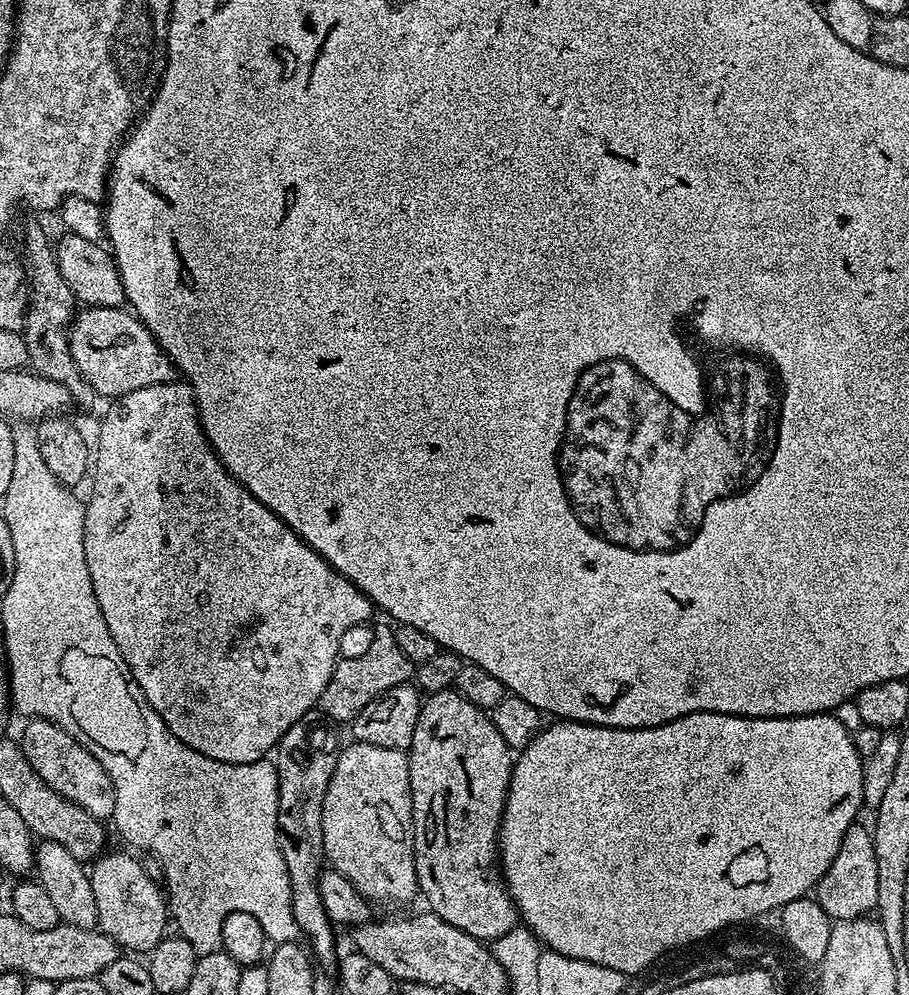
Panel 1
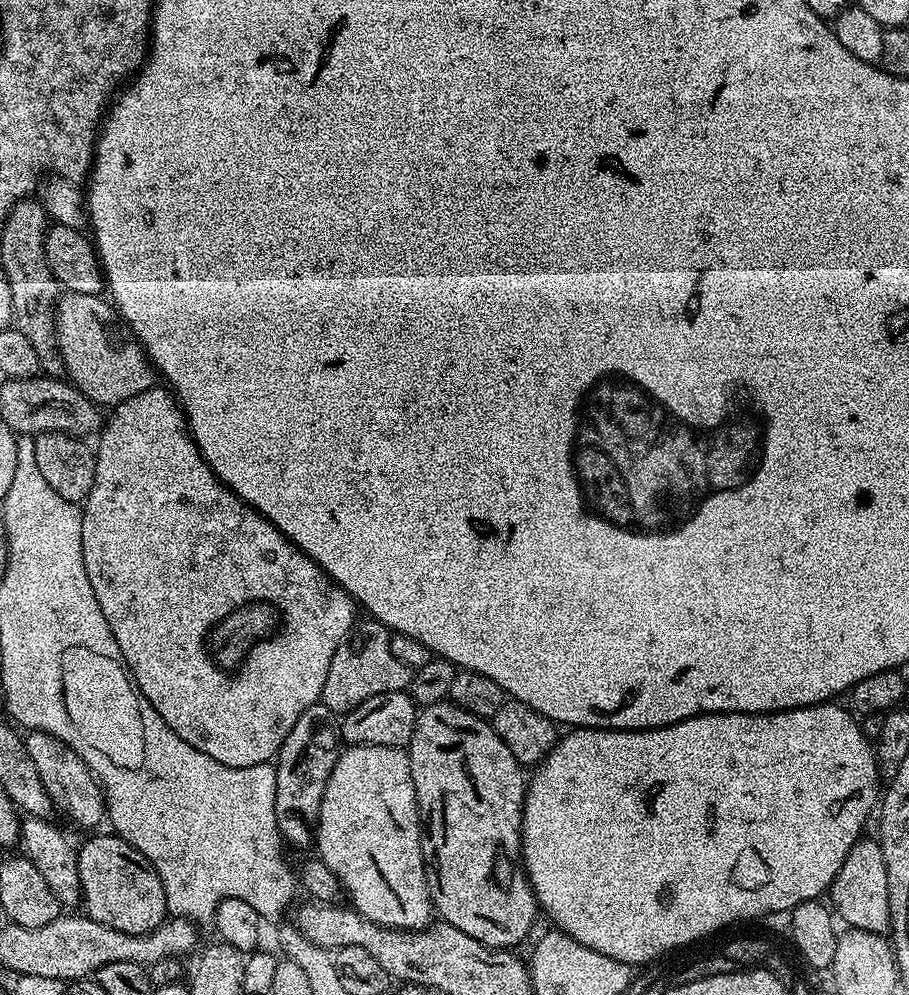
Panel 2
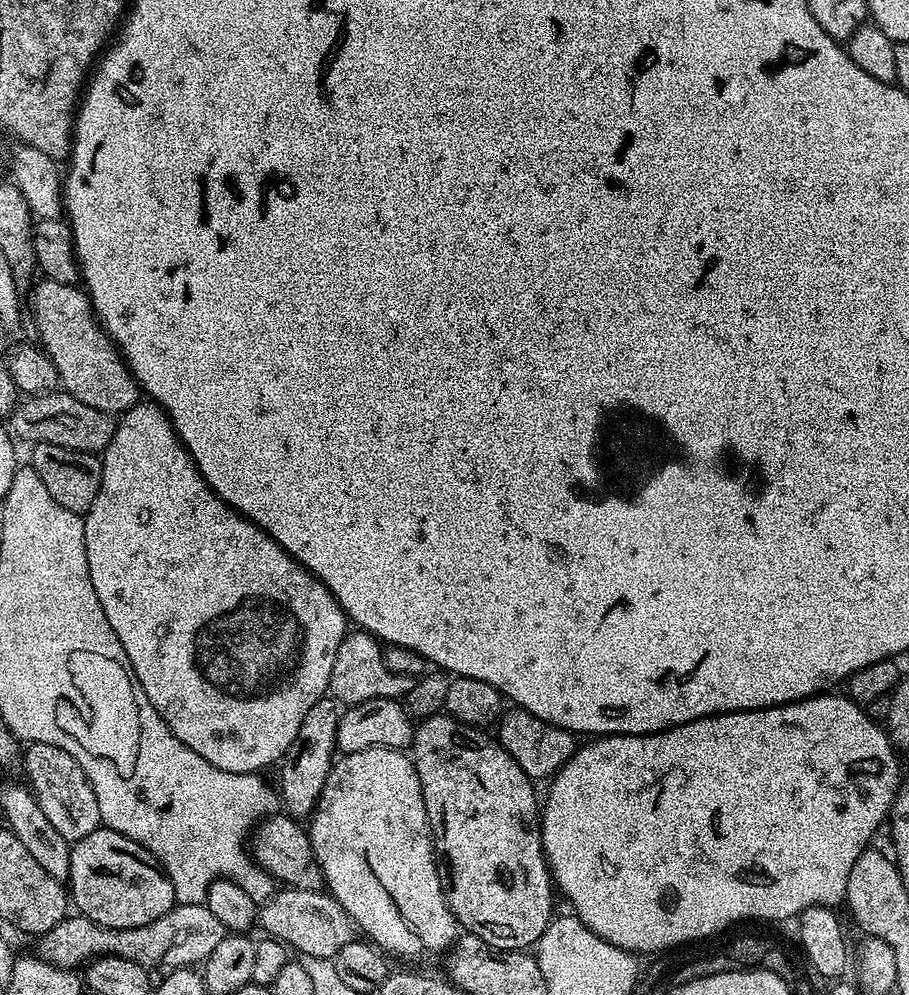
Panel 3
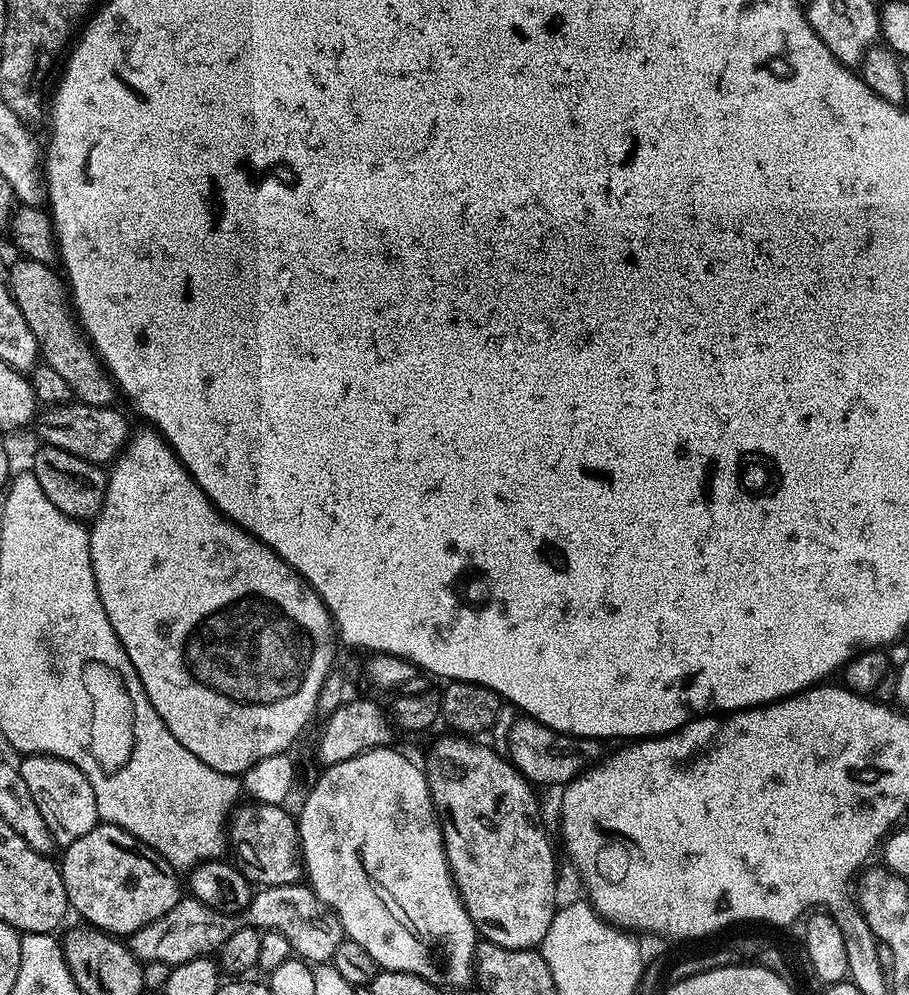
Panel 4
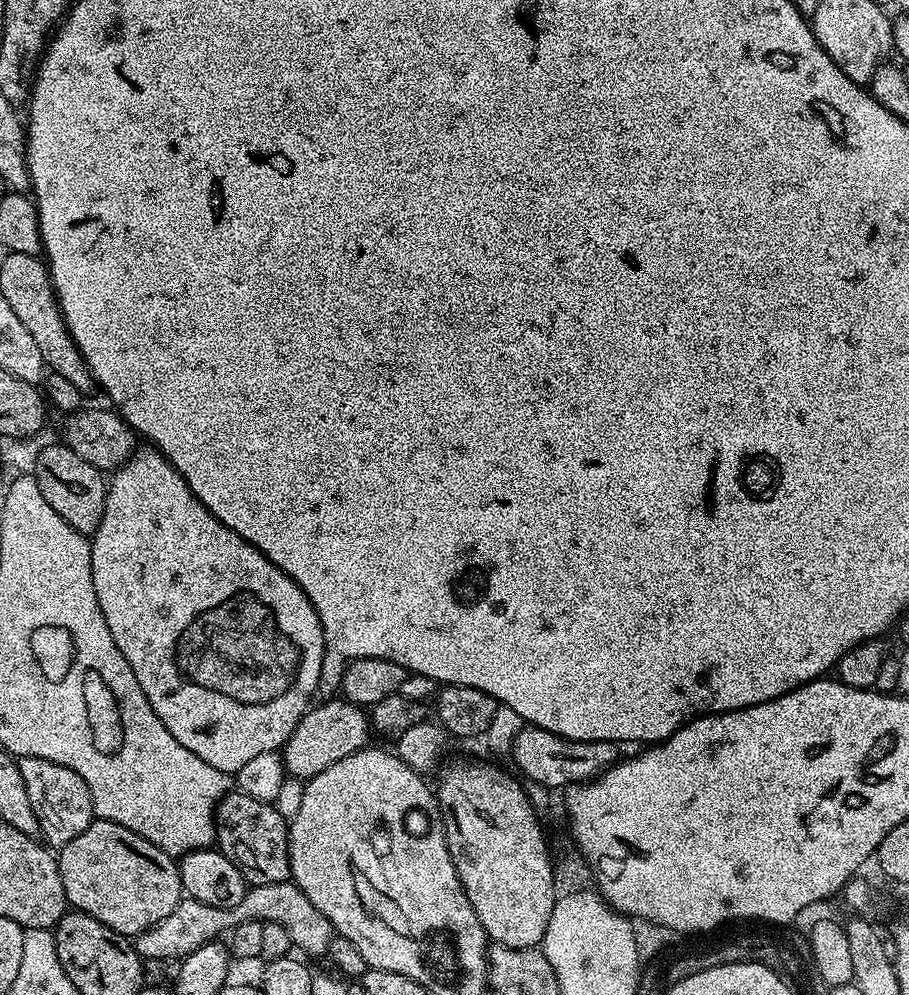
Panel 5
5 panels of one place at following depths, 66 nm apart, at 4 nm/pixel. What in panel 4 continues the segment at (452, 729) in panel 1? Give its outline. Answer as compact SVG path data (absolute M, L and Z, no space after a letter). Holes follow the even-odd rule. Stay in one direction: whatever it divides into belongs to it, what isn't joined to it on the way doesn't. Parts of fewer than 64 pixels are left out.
M459 734L447 735L442 737L441 740L433 742L428 757L422 760L422 767L425 776L428 777L430 798L433 808L436 810L436 819L440 822L440 833L444 839L444 853L448 859L448 868L452 871L452 880L456 883L456 893L460 895L464 909L468 911L474 922L477 933L487 943L497 944L503 948L535 949L546 938L546 930L550 930L550 922L554 918L558 907L558 901L556 901L556 856L552 853L552 844L548 841L543 826L540 825L540 804L536 801L537 789L512 765L511 760L505 758L501 753L500 757L494 749L480 744L484 742Z

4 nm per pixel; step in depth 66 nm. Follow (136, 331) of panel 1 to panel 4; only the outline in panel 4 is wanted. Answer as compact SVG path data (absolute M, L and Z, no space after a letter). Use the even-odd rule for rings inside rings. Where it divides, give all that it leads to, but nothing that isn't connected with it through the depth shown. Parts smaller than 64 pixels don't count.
M20 258L17 261L16 265L13 263L8 269L9 290L12 292L18 309L26 318L26 325L29 326L30 333L34 334L39 348L39 359L48 364L50 370L55 370L66 381L66 386L70 386L73 397L79 403L92 404L94 407L109 407L113 403L112 399L118 396L118 389L112 377L109 376L108 369L104 367L104 361L96 355L92 341L88 339L84 329L80 326L80 321L76 319L76 313L70 303L70 292L61 273L55 267L42 262L34 262L27 258Z

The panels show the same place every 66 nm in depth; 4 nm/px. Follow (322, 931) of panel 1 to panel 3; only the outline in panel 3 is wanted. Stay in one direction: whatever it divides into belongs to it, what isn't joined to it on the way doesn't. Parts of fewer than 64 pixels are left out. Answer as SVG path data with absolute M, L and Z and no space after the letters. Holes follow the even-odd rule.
M325 694L318 702L310 706L309 713L302 720L298 735L294 738L290 750L287 751L278 768L280 771L278 792L283 809L287 813L310 814L316 807L316 800L321 796L322 786L325 785L329 770L334 763L332 752L335 753L337 749L337 724L341 715L338 702L331 695Z

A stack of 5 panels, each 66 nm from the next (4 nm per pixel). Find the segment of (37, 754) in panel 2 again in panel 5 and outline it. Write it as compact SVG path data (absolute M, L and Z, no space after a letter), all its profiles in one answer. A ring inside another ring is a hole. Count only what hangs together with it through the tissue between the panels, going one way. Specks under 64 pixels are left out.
M21 756L18 763L22 770L22 783L26 785L26 794L30 798L30 806L34 806L34 815L38 818L40 836L49 849L65 848L94 819L92 799L86 782L74 770L66 766L58 766L58 762L50 762L46 758Z

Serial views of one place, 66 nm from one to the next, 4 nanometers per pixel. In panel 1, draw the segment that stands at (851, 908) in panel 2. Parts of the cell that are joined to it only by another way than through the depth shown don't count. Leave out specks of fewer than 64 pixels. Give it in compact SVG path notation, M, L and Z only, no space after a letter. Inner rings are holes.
M857 822L846 830L834 860L814 889L814 898L822 910L833 920L858 920L869 915L878 902L878 858L876 857L876 842L871 831L868 832Z

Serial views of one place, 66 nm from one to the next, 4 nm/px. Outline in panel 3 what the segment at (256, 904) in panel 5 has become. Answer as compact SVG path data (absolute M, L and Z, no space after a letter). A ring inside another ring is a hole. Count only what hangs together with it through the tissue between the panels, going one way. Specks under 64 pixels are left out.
M281 887L269 900L258 908L258 924L264 927L269 937L288 945L293 953L331 960L354 938L352 919L342 906L327 891L302 890ZM207 903L177 904L166 914L162 914L162 918L154 918L154 922L146 922L146 926L133 928L111 928L85 916L69 914L53 929L38 936L38 952L54 966L69 970L79 969L98 956L126 958L149 970L171 970L203 965L225 934L222 922L218 922L218 918L210 914Z

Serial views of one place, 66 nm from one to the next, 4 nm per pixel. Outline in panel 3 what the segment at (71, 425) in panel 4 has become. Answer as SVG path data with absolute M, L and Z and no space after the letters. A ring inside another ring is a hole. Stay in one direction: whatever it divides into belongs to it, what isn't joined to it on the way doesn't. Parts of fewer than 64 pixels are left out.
M57 390L45 395L27 397L21 401L10 417L11 431L29 443L45 443L66 446L79 452L103 451L113 437L115 419L109 412L87 406L68 392Z

